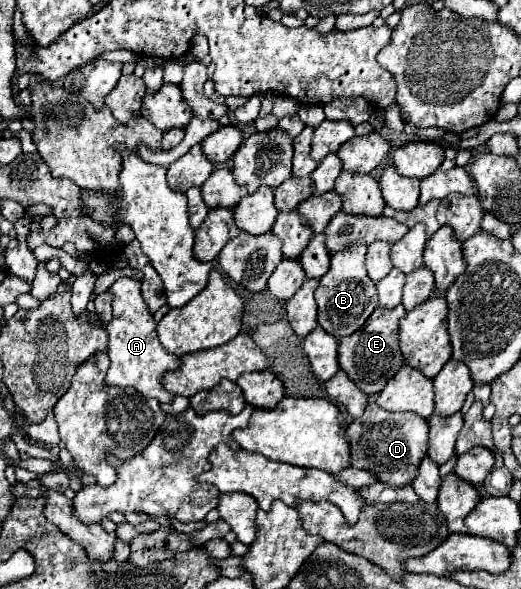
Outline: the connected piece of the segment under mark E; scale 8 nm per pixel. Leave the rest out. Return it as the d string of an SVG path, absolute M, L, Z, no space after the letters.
M397 305L393 309L377 307L369 315L367 323L359 331L355 331L355 335L349 335L339 341L339 367L367 395L379 393L387 385L391 375L395 375L395 371L405 363L403 351L399 347L399 321L405 313L407 311L403 305Z

